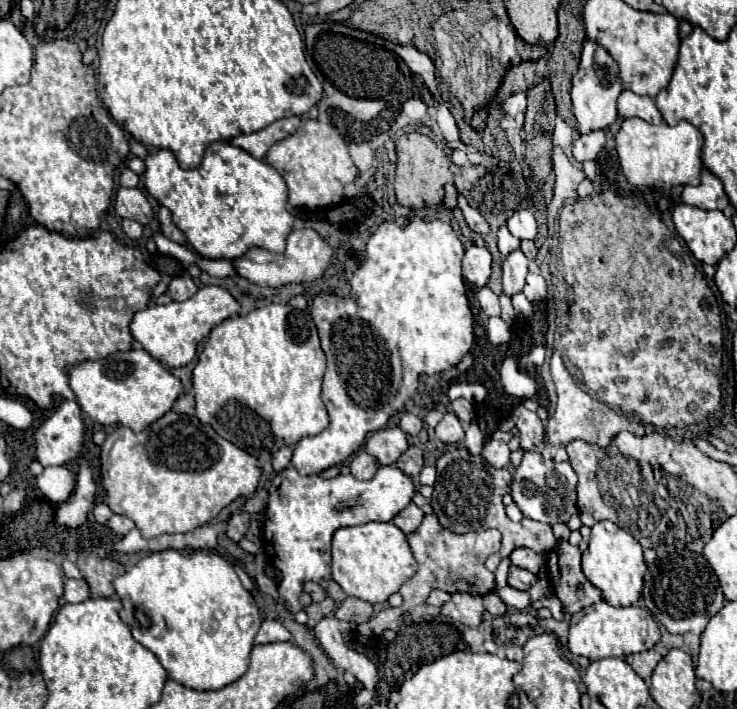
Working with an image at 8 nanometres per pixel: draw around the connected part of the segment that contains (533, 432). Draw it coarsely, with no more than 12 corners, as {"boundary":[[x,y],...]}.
{"boundary":[[522,404],[512,412],[520,446],[534,450],[544,442],[544,422]]}

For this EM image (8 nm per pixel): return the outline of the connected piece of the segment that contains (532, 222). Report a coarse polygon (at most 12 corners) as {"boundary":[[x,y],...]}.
{"boundary":[[518,210],[506,222],[510,234],[534,240],[538,224],[530,210]]}

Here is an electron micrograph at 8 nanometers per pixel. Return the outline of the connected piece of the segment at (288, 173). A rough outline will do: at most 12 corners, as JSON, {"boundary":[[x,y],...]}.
{"boundary":[[332,124],[268,150],[290,208],[336,206],[358,176]]}

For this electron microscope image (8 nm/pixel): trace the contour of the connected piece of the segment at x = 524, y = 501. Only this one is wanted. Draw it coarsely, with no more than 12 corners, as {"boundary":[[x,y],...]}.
{"boundary":[[526,452],[512,498],[526,518],[568,522],[576,474]]}

